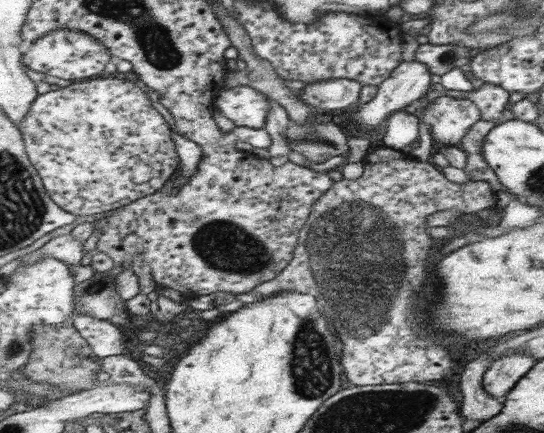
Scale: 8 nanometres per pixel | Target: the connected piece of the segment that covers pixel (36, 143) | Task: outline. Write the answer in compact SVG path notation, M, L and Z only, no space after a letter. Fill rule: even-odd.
M121 77L91 78L89 81L75 81L71 85L61 87L60 89L49 91L44 95L41 94L33 102L32 109L24 118L24 121L18 125L23 133L23 138L26 144L29 158L33 166L40 171L41 178L44 180L44 185L52 199L63 209L71 214L76 214L79 217L94 218L105 213L110 213L116 209L124 208L131 205L143 197L155 194L157 191L164 188L167 182L170 182L175 175L181 158L177 154L176 142L171 138L171 127L165 120L165 115L161 114L160 105L152 103L149 99L149 94L143 88L141 83L133 83Z

